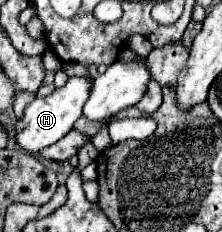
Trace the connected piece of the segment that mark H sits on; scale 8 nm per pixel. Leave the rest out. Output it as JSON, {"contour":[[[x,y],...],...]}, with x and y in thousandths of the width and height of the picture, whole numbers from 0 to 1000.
{"contour":[[[315,328],[297,371],[252,379],[225,414],[207,422],[153,422],[117,474],[108,474],[108,509],[81,526],[72,543],[72,603],[81,621],[126,647],[126,655],[180,655],[189,638],[261,612],[288,578],[306,578],[333,543],[333,526],[360,509],[369,457],[405,414],[423,336],[405,328]]]}

